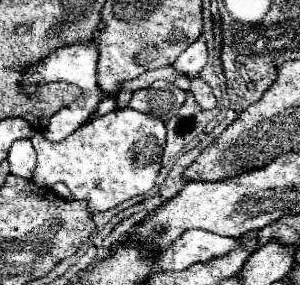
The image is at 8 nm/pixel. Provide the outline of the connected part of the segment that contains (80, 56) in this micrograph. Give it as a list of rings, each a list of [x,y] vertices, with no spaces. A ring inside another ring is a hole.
[[[94,40],[66,44],[56,52],[48,54],[36,66],[24,68],[20,88],[24,94],[33,95],[40,84],[63,81],[76,86],[98,86],[96,84],[98,46]]]

